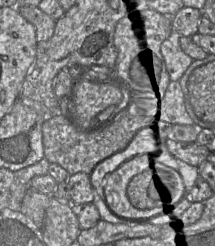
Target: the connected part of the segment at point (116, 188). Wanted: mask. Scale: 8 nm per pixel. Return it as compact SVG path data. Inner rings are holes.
M137 155L125 161L105 180L104 197L108 208L126 221L148 219L159 214L159 210L137 209L129 202L126 189L129 181L141 172L150 169L155 161L150 156Z

